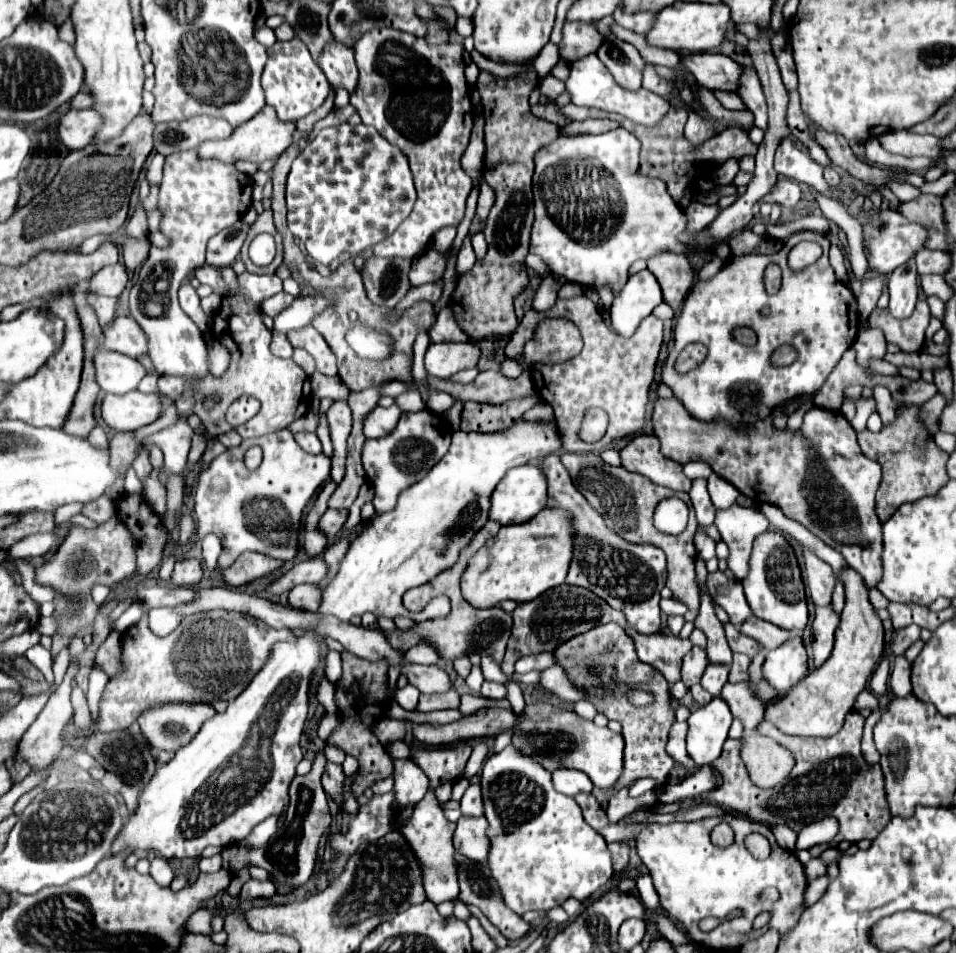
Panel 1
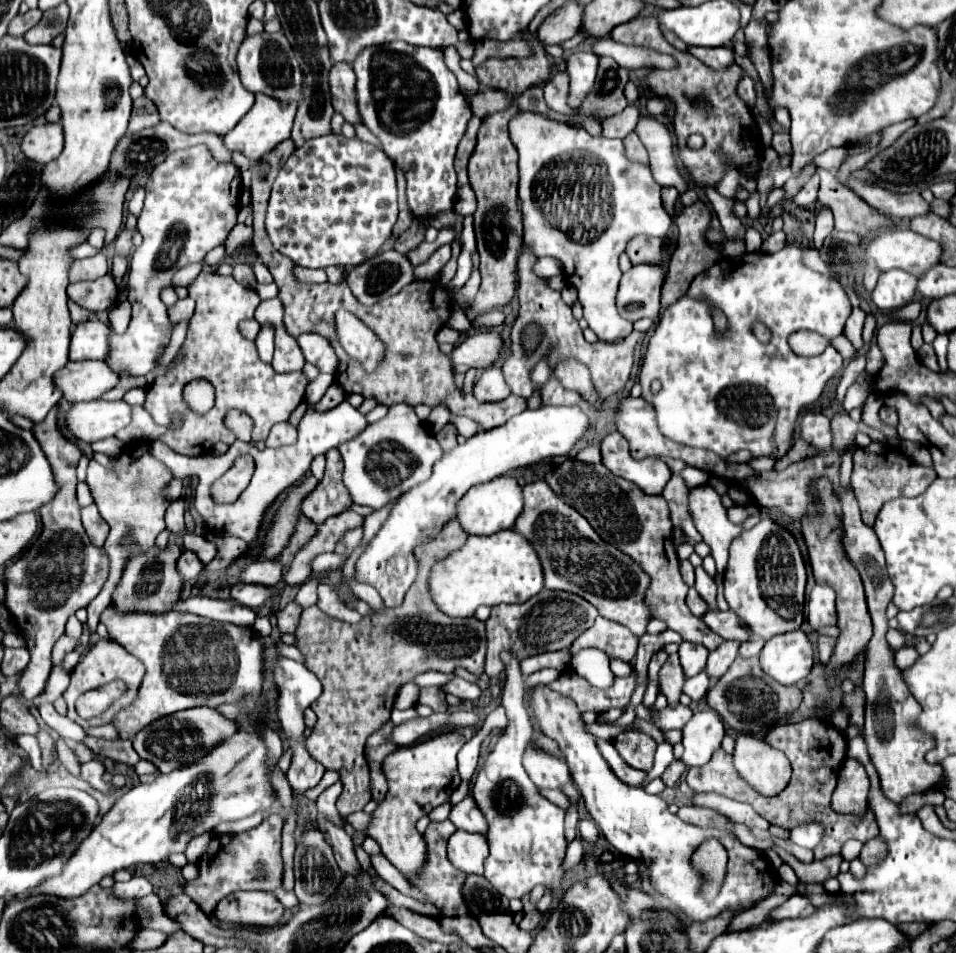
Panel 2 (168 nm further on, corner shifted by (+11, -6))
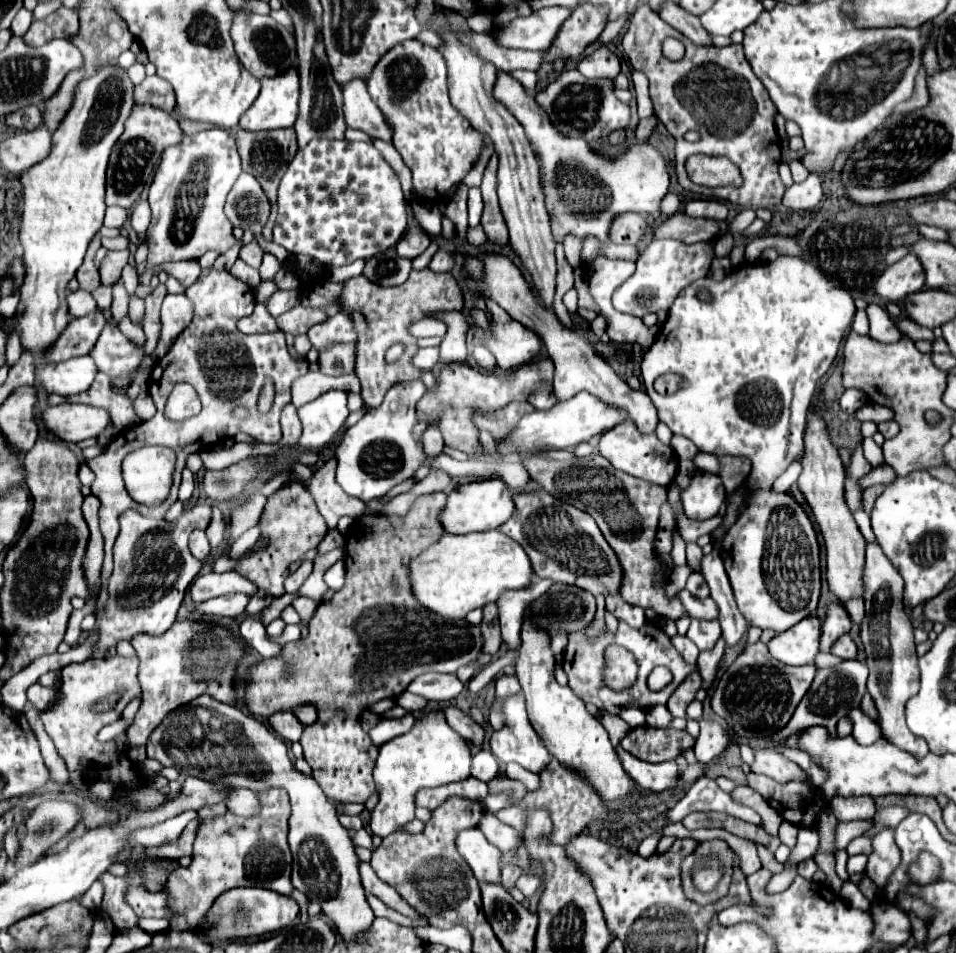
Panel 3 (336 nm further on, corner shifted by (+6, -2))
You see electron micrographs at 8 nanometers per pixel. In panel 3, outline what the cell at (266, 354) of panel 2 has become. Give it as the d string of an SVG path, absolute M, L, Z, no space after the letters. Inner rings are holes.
M277 290L267 302L267 310L273 316L279 316L285 310L291 310L297 304L299 304L299 292L297 290Z

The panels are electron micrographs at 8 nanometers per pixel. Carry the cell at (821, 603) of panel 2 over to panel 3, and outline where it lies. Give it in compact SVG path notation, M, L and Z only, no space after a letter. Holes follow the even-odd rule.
M829 602L825 606L823 618L823 636L821 636L821 652L829 652L835 640L843 634L851 632L851 618L847 610L839 602Z

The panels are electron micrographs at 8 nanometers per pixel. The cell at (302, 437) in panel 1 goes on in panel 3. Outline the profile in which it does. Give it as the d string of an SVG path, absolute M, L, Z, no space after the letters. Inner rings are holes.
M287 404L283 408L281 428L283 428L283 442L287 446L291 446L291 444L295 444L299 440L299 434L303 432L303 428L301 428L301 422L299 422L299 416L297 416L297 410L295 410L293 404Z

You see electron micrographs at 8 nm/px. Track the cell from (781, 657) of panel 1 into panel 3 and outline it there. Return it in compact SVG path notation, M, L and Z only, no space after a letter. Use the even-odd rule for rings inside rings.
M817 614L803 618L797 626L775 634L769 642L769 652L775 660L789 666L813 664L819 652L821 638L821 618Z

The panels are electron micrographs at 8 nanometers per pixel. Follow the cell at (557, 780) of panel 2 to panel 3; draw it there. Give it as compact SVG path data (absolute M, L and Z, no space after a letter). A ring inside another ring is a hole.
M515 694L515 696L507 696L499 710L503 712L503 718L505 718L505 726L497 732L493 732L491 736L491 752L495 754L495 758L503 764L507 762L517 762L521 764L523 768L531 770L531 772L539 772L547 766L547 762L551 762L551 756L547 752L547 748L543 746L543 740L537 736L537 732L533 730L529 718L527 718L527 712L525 712L525 702L523 702L523 696L521 694Z

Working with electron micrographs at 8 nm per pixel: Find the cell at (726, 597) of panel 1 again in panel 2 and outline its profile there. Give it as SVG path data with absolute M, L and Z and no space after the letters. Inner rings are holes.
M696 568L696 590L708 602L710 608L720 610L718 602L716 602L716 582L714 582L712 576L708 576L704 572L704 568Z

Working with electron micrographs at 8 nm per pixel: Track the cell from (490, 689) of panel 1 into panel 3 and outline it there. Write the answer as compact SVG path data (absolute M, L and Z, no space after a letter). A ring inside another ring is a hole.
M427 672L417 676L409 686L409 692L419 694L427 700L437 700L445 702L451 698L457 698L459 692L463 690L463 684L455 674L437 674L437 672Z

